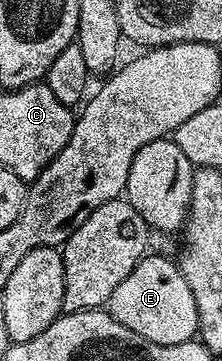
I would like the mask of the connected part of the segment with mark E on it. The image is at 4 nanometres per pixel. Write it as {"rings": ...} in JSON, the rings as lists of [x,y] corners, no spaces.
{"rings":[[[145,256],[140,263],[136,263],[132,275],[128,275],[128,279],[124,279],[124,283],[120,283],[120,287],[116,287],[116,291],[112,291],[108,311],[112,315],[112,319],[116,319],[116,323],[128,327],[128,331],[136,331],[136,335],[140,335],[145,341],[152,343],[175,345],[192,341],[195,340],[198,331],[198,312],[196,311],[196,299],[192,295],[192,287],[188,287],[177,264],[168,257]]]}

